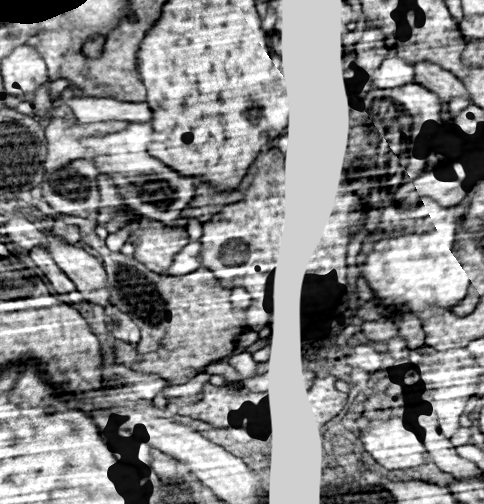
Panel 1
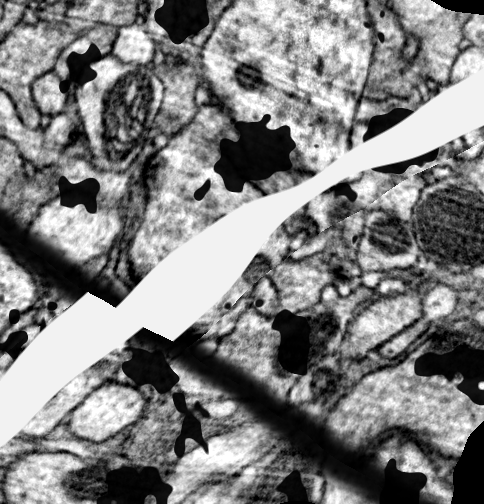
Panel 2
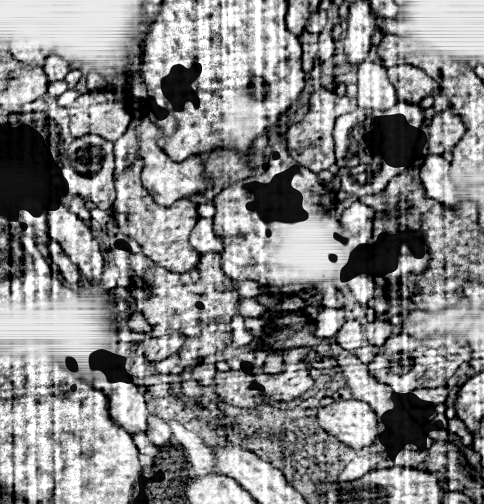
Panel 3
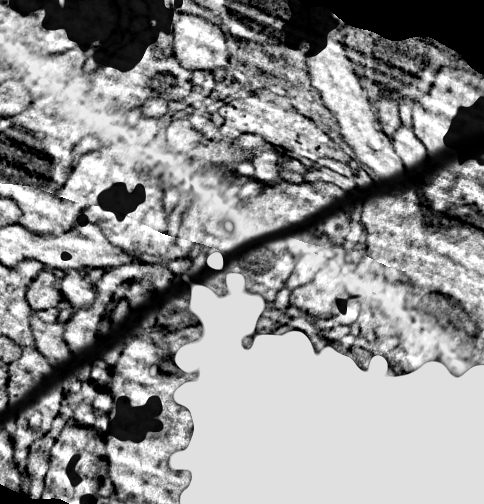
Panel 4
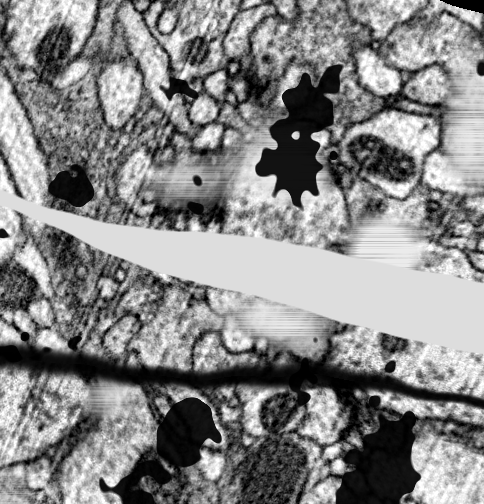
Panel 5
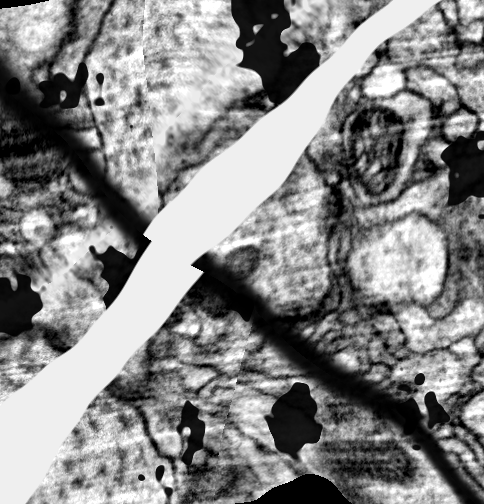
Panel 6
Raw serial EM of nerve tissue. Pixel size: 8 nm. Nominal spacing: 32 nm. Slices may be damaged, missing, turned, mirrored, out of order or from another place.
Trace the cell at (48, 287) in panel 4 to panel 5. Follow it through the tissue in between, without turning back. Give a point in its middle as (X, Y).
(432, 85)

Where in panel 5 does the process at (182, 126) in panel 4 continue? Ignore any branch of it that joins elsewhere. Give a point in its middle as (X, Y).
(203, 108)

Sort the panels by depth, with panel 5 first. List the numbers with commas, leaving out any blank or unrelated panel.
5, 3, 2, 6, 1, 4

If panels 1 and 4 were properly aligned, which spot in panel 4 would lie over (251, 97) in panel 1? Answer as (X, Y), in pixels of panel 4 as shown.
(162, 383)

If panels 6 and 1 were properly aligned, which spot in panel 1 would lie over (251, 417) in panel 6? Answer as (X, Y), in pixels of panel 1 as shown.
(206, 466)

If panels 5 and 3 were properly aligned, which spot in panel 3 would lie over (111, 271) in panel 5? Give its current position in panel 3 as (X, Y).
(221, 376)

